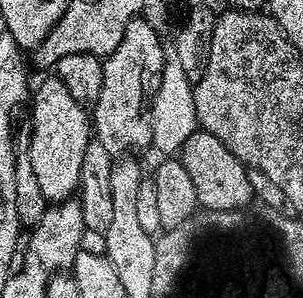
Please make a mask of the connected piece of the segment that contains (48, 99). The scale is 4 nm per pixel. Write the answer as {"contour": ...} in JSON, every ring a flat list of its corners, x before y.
{"contour":[[50,74,47,80,42,80,38,84,38,89,33,89,34,105,30,108,30,157,32,158,32,170,36,174,36,182,40,182,40,190,48,202,61,202,69,200,78,191,80,182,80,165,84,163,84,150,88,142,92,139,92,120,87,109,76,98,72,98,72,93,68,91,68,86,60,82,57,75]]}

